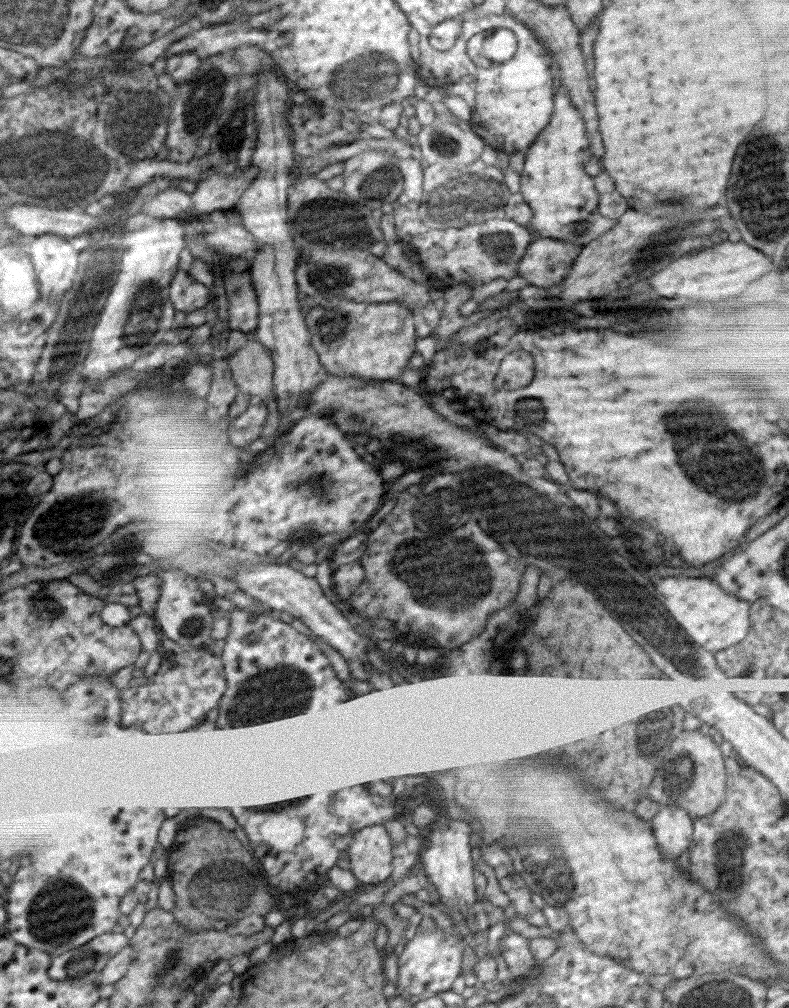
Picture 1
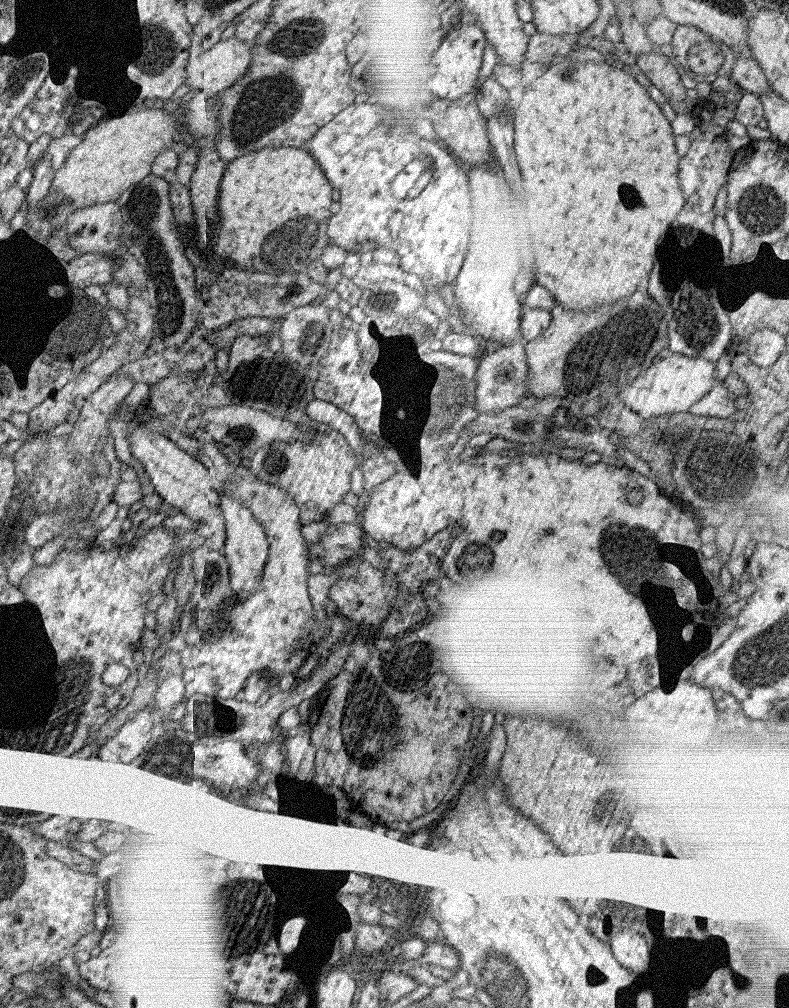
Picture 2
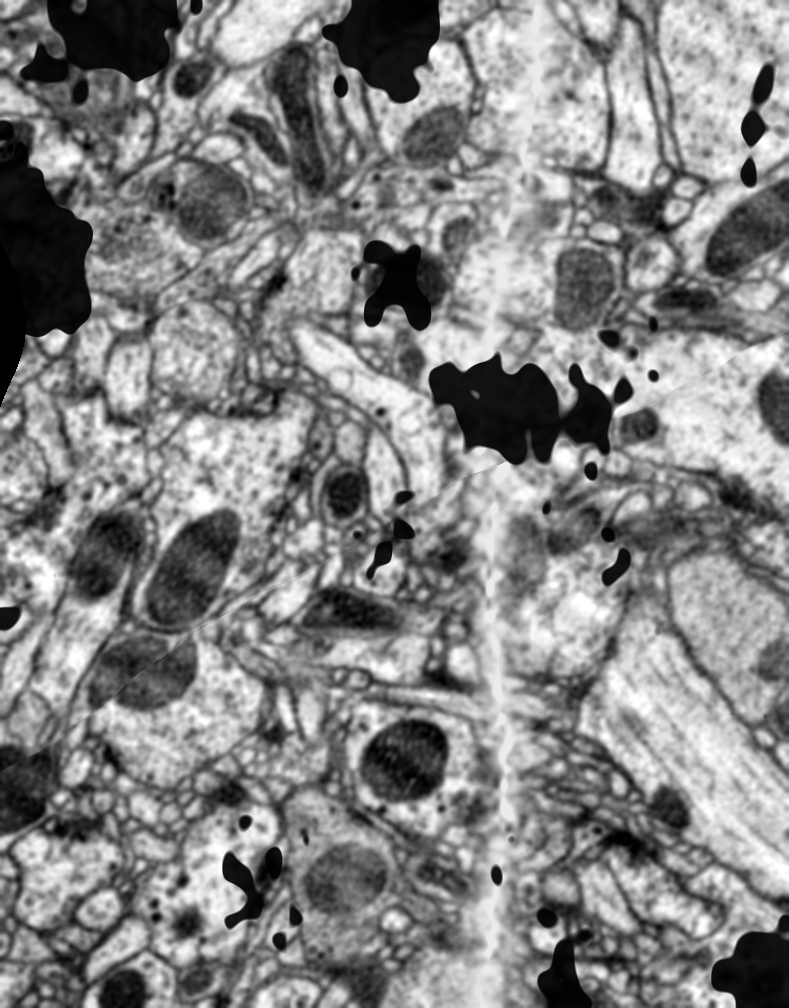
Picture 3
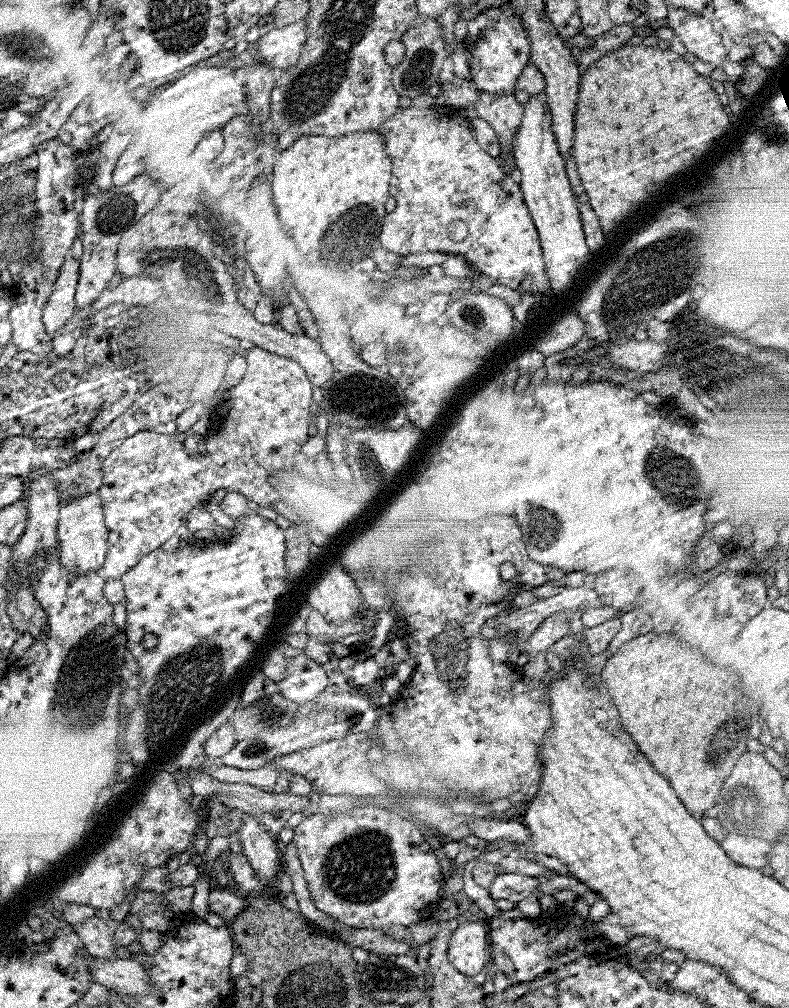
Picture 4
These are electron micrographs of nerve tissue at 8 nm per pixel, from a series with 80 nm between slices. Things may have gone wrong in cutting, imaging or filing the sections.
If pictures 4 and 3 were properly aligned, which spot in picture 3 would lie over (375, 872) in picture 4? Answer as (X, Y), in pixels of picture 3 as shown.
(423, 767)

